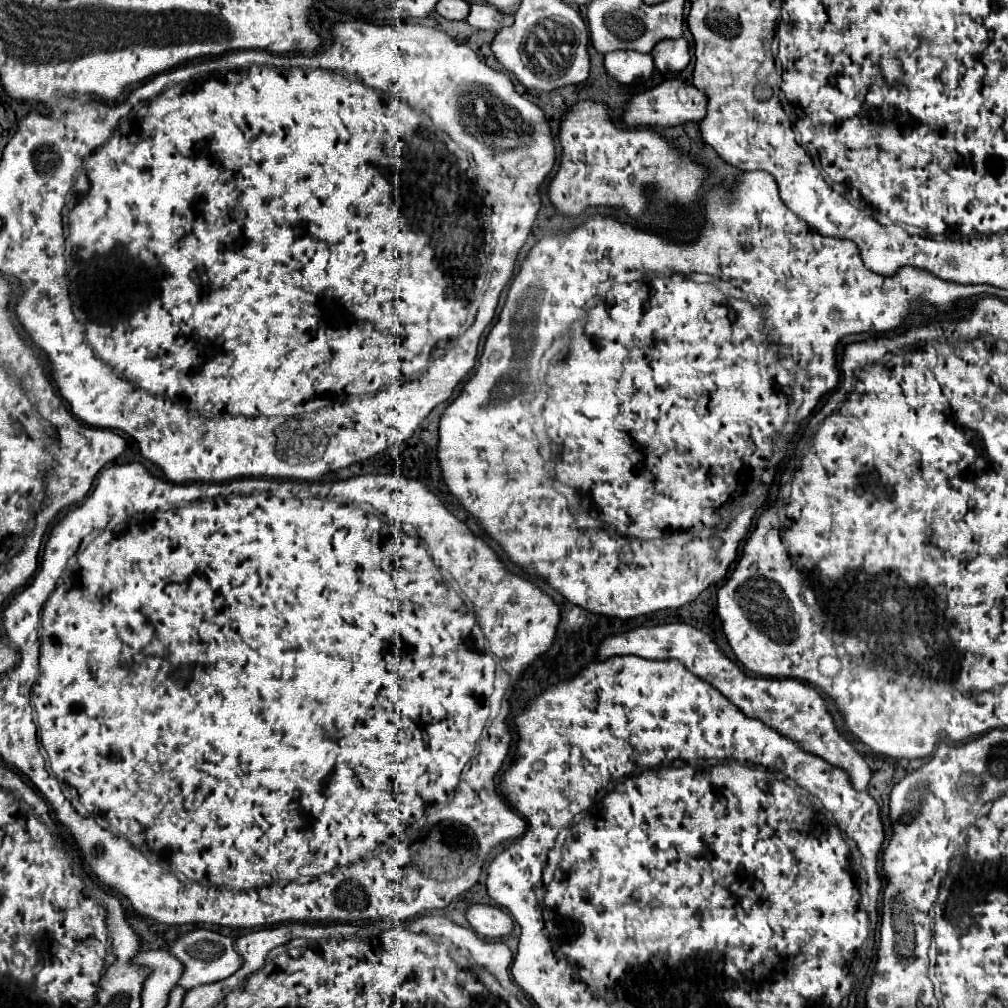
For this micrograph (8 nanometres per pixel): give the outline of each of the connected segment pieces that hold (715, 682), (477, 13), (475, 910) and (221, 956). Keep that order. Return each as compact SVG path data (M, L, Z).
M662 624L642 626L622 634L612 634L600 642L596 648L596 660L608 660L610 656L626 656L634 654L648 660L678 660L692 674L714 686L722 696L726 696L736 708L740 708L748 718L760 718L772 730L792 738L802 746L804 752L824 758L828 764L844 770L854 790L866 790L870 782L870 768L866 760L854 750L854 746L838 734L832 716L828 714L826 700L818 694L816 688L802 684L798 680L776 680L746 674L736 662L726 658L718 646L714 646L714 638L690 624Z
M478 2L478 4L470 6L470 14L468 14L466 22L478 30L500 30L504 26L512 26L514 16L502 14L502 12L494 10L492 6Z
M472 904L466 912L466 918L474 932L482 938L504 938L512 932L514 922L508 912L498 906L488 904Z
M196 928L192 932L182 934L174 942L174 946L170 948L170 954L184 964L184 972L182 972L182 976L178 980L178 986L182 986L186 990L194 988L194 986L224 980L224 978L232 976L242 966L242 958L234 950L234 940L228 938L228 936L222 936L220 932L206 930L206 928Z

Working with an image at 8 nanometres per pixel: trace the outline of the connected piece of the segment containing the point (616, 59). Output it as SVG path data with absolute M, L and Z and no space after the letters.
M616 50L604 56L604 68L620 84L632 84L636 80L648 80L652 76L654 62L650 54Z

